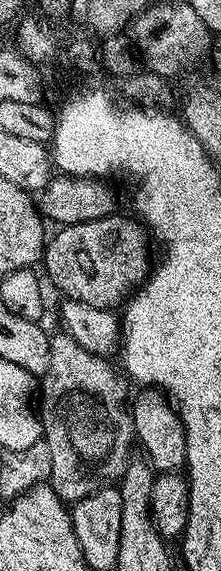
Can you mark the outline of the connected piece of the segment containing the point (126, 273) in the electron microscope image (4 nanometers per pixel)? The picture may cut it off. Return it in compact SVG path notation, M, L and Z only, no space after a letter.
M112 214L100 220L86 220L80 224L64 224L55 237L46 241L43 250L41 268L47 271L55 288L69 300L76 300L85 306L114 309L115 304L122 305L147 280L147 240L144 229L134 219L129 220L120 214Z

